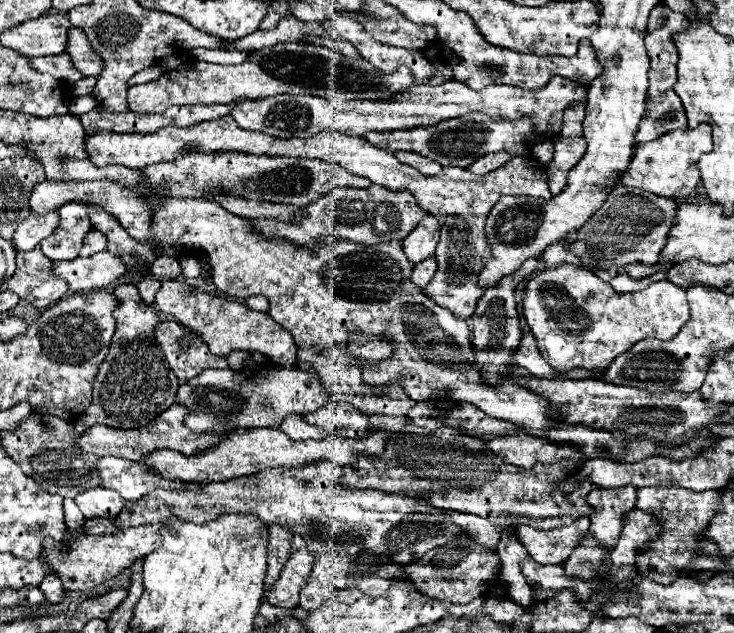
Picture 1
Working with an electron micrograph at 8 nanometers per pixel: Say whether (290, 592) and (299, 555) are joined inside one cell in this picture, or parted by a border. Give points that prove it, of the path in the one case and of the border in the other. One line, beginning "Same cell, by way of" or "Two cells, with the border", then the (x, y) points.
Same cell, by way of (284, 580)

